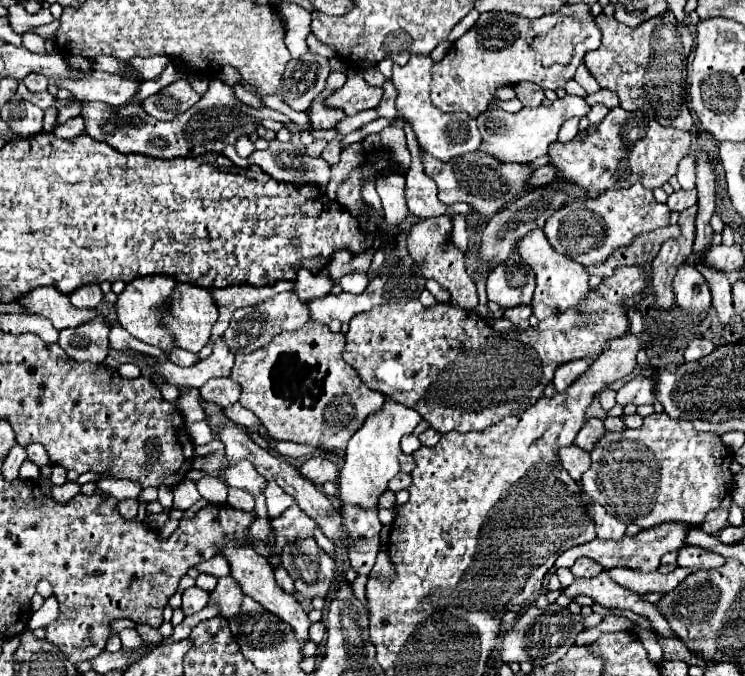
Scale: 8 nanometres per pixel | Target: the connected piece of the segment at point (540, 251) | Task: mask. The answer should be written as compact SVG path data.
M534 229L534 231L526 233L524 237L520 237L516 247L520 251L520 257L536 273L536 291L534 291L534 299L532 299L532 311L540 321L548 319L550 315L564 313L568 307L578 305L582 301L582 297L590 291L586 269L576 261L568 261L568 257L564 257L562 253L556 253L552 249L552 245L548 243L542 229Z

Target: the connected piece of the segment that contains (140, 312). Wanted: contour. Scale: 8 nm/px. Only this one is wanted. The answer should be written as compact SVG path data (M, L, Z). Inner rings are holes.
M152 275L152 277L140 277L140 279L130 281L126 285L126 289L118 295L118 301L116 301L116 315L118 315L120 325L124 329L128 329L136 339L140 339L140 341L144 341L148 345L160 347L164 351L172 349L174 339L164 329L162 313L156 309L156 305L170 299L174 287L176 287L176 279L168 277L168 275Z

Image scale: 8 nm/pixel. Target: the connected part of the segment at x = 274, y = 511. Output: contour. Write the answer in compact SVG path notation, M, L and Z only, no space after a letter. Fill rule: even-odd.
M266 481L264 497L266 497L268 517L280 517L290 505L294 505L294 499L290 495L282 493L282 489L276 483L272 483L272 481Z

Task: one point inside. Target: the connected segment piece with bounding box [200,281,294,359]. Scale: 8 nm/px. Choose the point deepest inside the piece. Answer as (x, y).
(233, 297)

